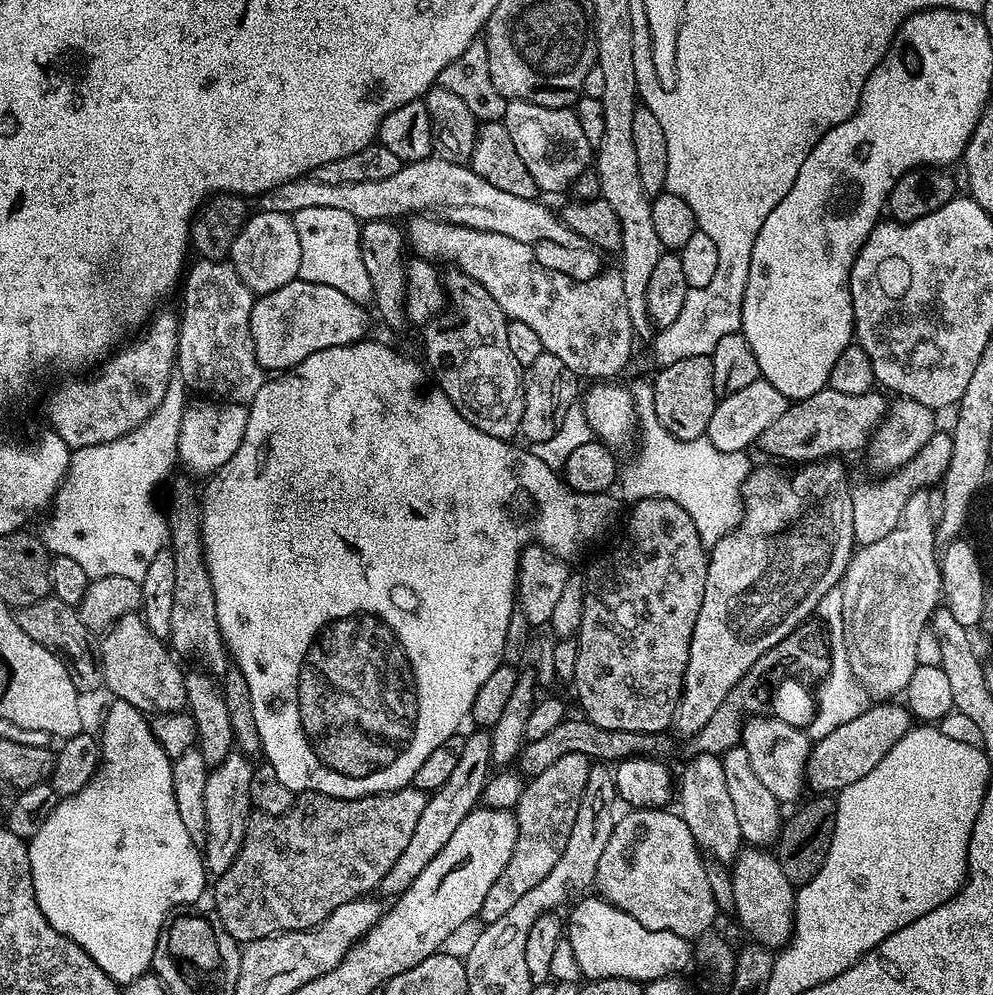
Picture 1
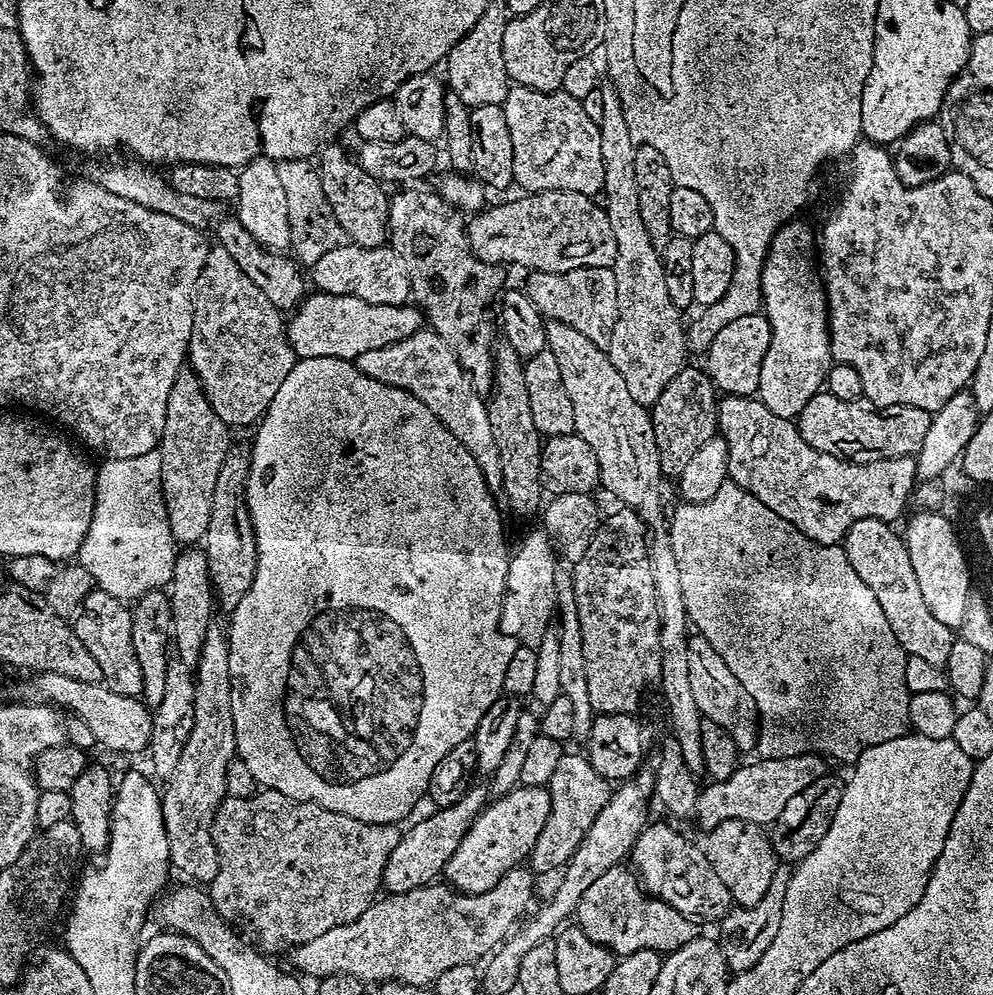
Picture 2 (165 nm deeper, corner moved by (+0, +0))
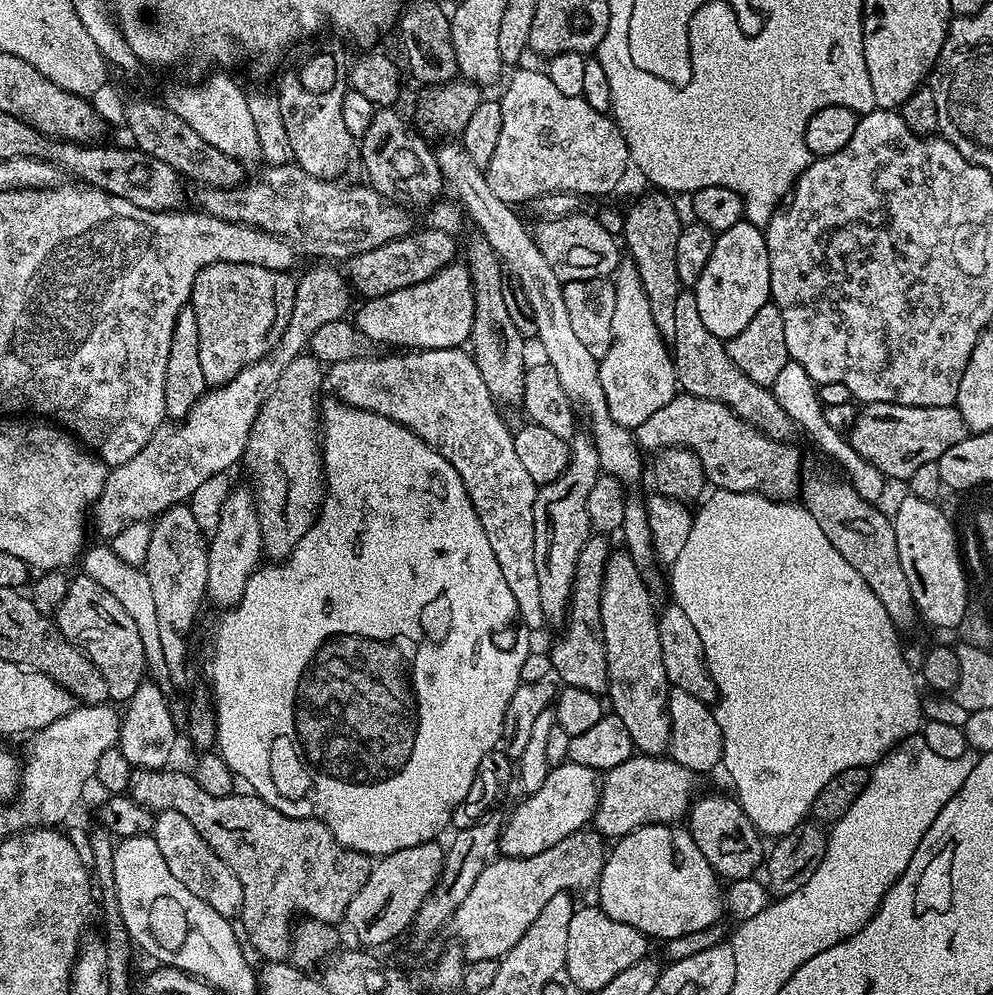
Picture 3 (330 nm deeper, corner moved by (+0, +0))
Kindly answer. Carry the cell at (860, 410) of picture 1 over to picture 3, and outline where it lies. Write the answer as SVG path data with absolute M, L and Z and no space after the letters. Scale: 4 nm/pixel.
M874 402L864 404L857 411L856 421L847 429L846 439L867 464L873 464L889 481L906 482L914 470L926 466L926 462L940 460L950 446L958 446L958 442L962 442L967 435L967 424L955 406L906 406L894 402Z

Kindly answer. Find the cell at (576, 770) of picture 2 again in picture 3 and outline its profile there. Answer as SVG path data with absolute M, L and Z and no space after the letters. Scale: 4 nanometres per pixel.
M634 754L626 762L622 762L622 766L614 766L608 772L603 773L600 801L596 803L594 817L595 831L605 838L619 838L647 824L679 825L687 817L688 809L694 803L694 797L697 795L696 780L698 780L697 773L686 770L686 766L670 758Z

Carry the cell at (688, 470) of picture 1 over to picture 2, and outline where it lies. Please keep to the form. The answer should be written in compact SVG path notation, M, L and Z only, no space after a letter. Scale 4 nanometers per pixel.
M726 482L716 494L701 504L677 503L677 508L670 512L668 537L674 550L674 562L678 562L678 578L682 578L682 598L686 602L688 623L699 635L714 646L730 666L730 674L746 686L746 694L754 698L761 713L769 712L772 716L788 715L788 733L784 736L783 751L788 754L815 752L825 757L833 756L836 760L855 761L864 749L878 746L878 742L890 742L890 738L898 738L909 731L908 698L906 686L906 662L908 656L904 648L894 638L890 630L890 622L886 622L886 614L882 614L882 606L878 606L878 598L874 598L874 590L854 574L854 566L846 558L840 544L813 544L805 536L797 532L796 527L787 524L774 510L762 506L754 494L742 490L737 484Z

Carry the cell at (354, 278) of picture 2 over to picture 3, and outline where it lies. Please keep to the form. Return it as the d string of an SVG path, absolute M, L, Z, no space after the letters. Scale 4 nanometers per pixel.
M336 266L324 267L328 268L316 268L297 279L292 317L274 348L224 384L209 387L179 422L161 424L130 462L122 462L109 471L102 494L90 509L91 527L92 524L96 527L100 538L117 536L126 524L149 521L173 504L185 503L206 478L228 472L235 464L237 467L254 418L274 382L278 382L278 374L307 349L318 322L325 324L345 315L350 297L345 273L341 269L339 272Z

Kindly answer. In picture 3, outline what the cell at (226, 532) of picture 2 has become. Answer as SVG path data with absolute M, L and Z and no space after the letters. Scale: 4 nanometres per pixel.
M301 354L278 374L278 382L270 390L270 394L262 402L254 418L254 424L244 447L242 468L248 471L252 484L256 487L254 499L256 514L260 527L260 547L269 561L284 562L291 556L298 542L305 539L313 531L318 520L320 505L326 495L326 481L322 463L322 448L318 443L318 404L316 395L322 392L322 365L315 356Z

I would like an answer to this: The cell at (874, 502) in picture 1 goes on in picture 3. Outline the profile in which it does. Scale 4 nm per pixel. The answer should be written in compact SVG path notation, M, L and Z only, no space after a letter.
M681 391L673 396L662 410L654 410L642 426L634 429L636 443L641 449L655 454L661 448L689 448L696 452L702 462L705 481L713 489L726 492L753 492L771 500L791 501L800 491L802 475L800 476L800 452L795 448L795 443L775 440L765 432L760 432L754 424L747 424L734 410L730 410L722 402L710 398L698 398L690 393Z

